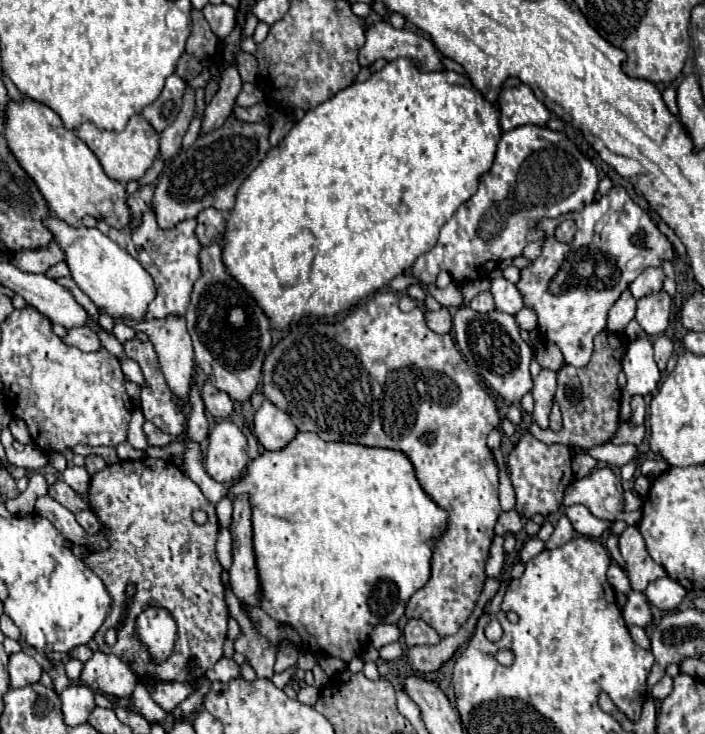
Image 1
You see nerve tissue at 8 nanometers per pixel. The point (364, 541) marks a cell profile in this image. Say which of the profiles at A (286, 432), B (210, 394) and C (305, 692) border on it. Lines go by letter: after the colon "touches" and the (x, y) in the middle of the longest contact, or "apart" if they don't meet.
A: touches (283, 446)
B: apart
C: apart

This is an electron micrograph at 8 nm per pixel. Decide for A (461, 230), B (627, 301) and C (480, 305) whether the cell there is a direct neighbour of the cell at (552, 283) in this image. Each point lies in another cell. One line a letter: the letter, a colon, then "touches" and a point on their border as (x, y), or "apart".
A: touches (559, 216)
B: touches (612, 305)
C: apart

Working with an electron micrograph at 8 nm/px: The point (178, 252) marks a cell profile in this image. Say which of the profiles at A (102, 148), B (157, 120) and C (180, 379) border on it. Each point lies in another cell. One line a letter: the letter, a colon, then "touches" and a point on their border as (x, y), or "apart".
A: apart
B: apart
C: touches (165, 316)

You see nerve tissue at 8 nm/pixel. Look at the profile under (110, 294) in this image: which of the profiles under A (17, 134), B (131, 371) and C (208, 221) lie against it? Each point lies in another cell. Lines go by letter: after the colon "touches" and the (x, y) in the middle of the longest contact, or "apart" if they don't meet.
A: touches (65, 220)
B: apart
C: apart

